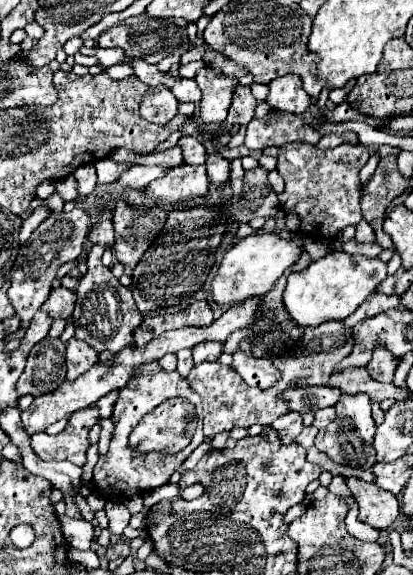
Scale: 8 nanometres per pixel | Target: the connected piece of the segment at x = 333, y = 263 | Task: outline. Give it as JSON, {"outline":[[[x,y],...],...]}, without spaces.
{"outline":[[[334,250],[324,258],[312,262],[306,270],[292,272],[288,276],[282,300],[296,324],[318,326],[326,320],[344,320],[346,316],[350,316],[384,278],[386,264],[380,258],[366,258],[360,254],[354,256]]]}

